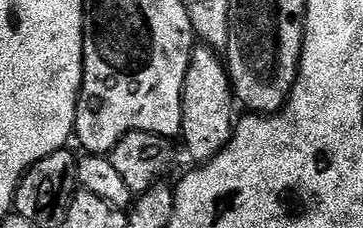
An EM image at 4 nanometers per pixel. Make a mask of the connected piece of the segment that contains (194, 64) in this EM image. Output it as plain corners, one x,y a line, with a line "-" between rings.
201,43
194,48
181,96
180,140
185,140
185,149
194,157
194,162
204,163
211,160
231,139
235,116
235,94
229,82
229,71
222,54
216,49

